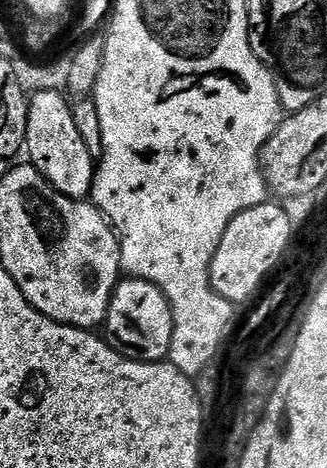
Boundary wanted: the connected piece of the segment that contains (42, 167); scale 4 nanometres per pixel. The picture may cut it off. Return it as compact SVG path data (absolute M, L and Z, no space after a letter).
M55 90L36 91L29 95L28 101L30 107L24 154L30 157L27 158L29 165L36 167L56 192L69 198L89 199L94 189L96 159L88 152L76 128L76 120L72 120L74 108L67 95Z

